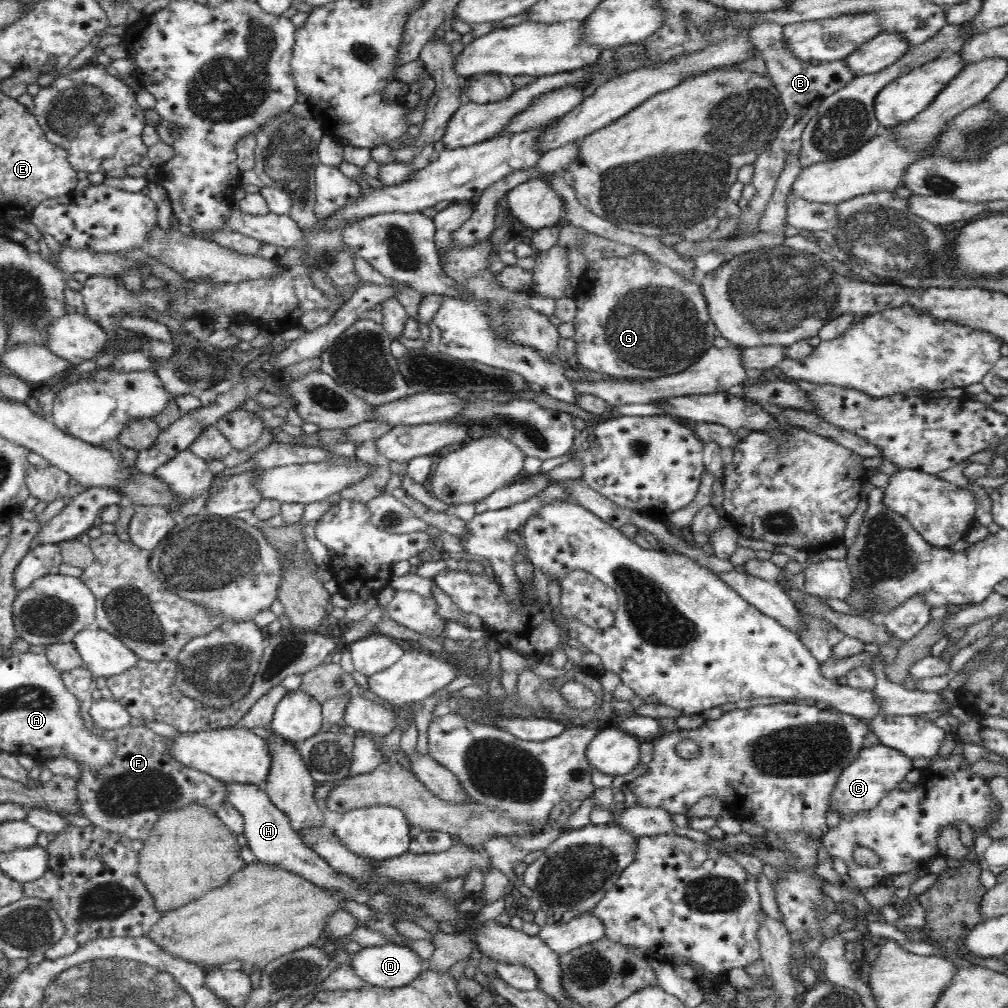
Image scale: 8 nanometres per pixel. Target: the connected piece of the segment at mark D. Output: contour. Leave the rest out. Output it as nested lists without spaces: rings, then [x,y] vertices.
[[[395,944],[383,946],[362,947],[352,957],[352,969],[364,982],[378,987],[396,988],[409,985],[422,971],[428,969],[428,962],[408,946],[401,947]]]

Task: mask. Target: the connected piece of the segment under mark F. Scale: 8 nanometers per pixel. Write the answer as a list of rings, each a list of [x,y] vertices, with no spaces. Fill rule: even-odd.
[[[86,667],[61,671],[66,689],[80,702],[80,714],[84,728],[92,735],[98,735],[116,745],[116,756],[110,766],[96,769],[95,772],[85,766],[79,766],[80,777],[77,780],[77,799],[82,817],[86,817],[93,826],[110,833],[119,833],[132,840],[148,838],[158,818],[166,812],[182,808],[188,803],[198,803],[217,811],[220,803],[227,800],[225,782],[198,769],[188,768],[178,763],[171,754],[173,746],[169,738],[152,732],[145,726],[126,726],[117,732],[107,732],[94,725],[90,717],[90,708],[94,700],[92,692],[97,689],[97,677]]]

